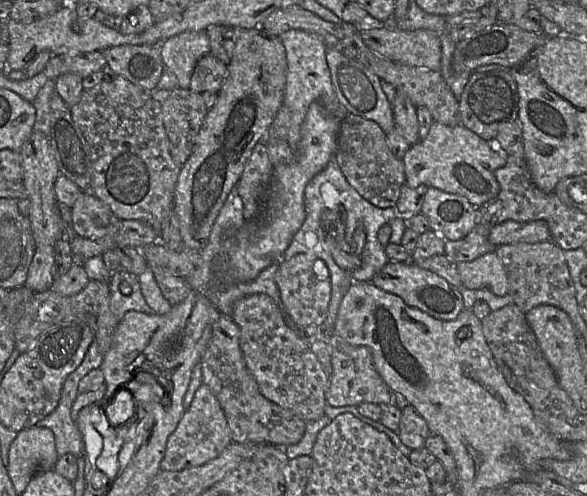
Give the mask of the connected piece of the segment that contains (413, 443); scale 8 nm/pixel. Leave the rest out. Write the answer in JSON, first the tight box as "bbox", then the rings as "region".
{"bbox":[397,404,431,450],"region":[[[406,404],[401,409],[401,418],[397,434],[405,446],[411,450],[425,447],[431,434],[428,424],[412,405]]]}

